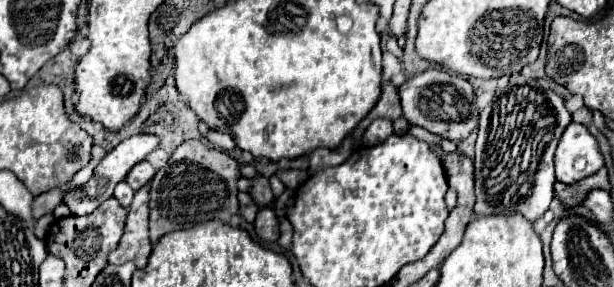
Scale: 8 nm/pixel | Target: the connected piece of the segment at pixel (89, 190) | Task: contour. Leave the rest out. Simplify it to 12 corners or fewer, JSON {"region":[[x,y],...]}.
{"region":[[154,135],[122,141],[82,187],[64,187],[74,217],[110,199],[136,163],[158,147]]}

